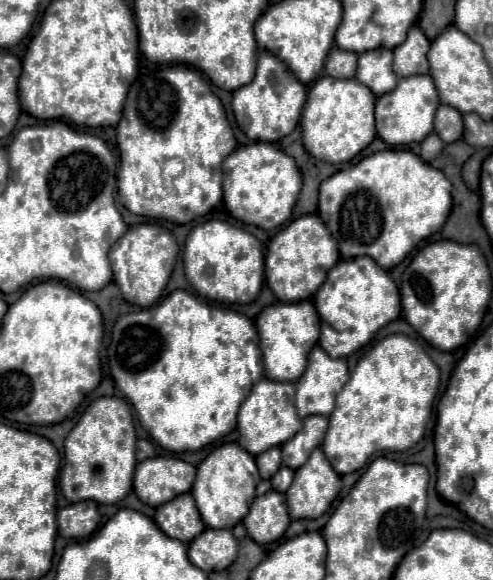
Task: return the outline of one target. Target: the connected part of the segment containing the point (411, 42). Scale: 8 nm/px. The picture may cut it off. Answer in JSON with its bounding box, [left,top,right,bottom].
[393,25,431,77]

